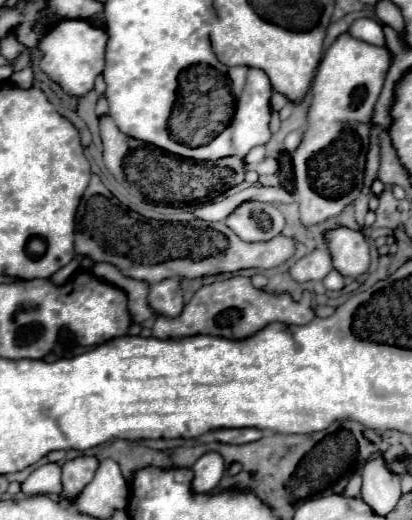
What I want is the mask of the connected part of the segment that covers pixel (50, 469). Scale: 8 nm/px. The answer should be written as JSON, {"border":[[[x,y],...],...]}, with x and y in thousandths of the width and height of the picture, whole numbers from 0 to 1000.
{"border":[[[109,892],[75,908],[75,915],[51,931],[56,950],[95,954],[95,950],[143,950],[148,946],[148,896]]]}

